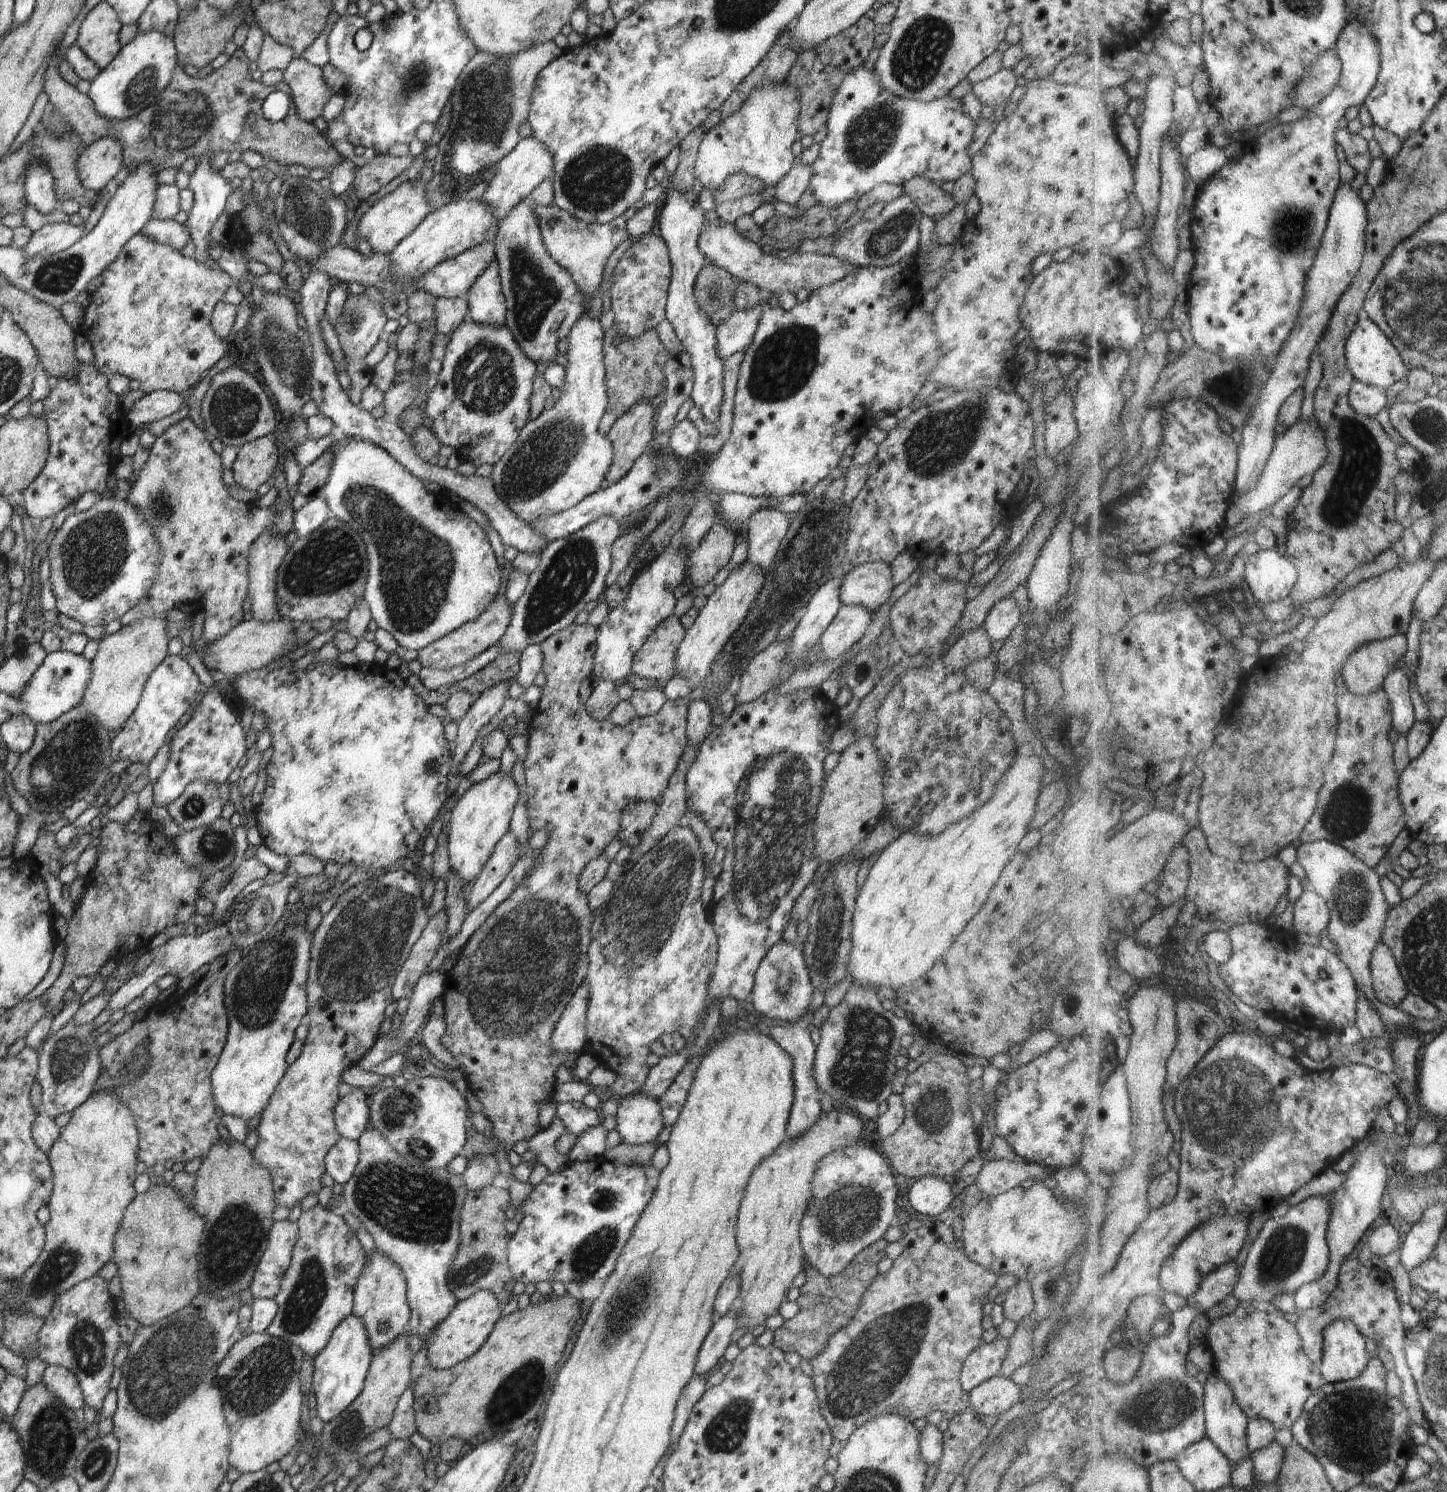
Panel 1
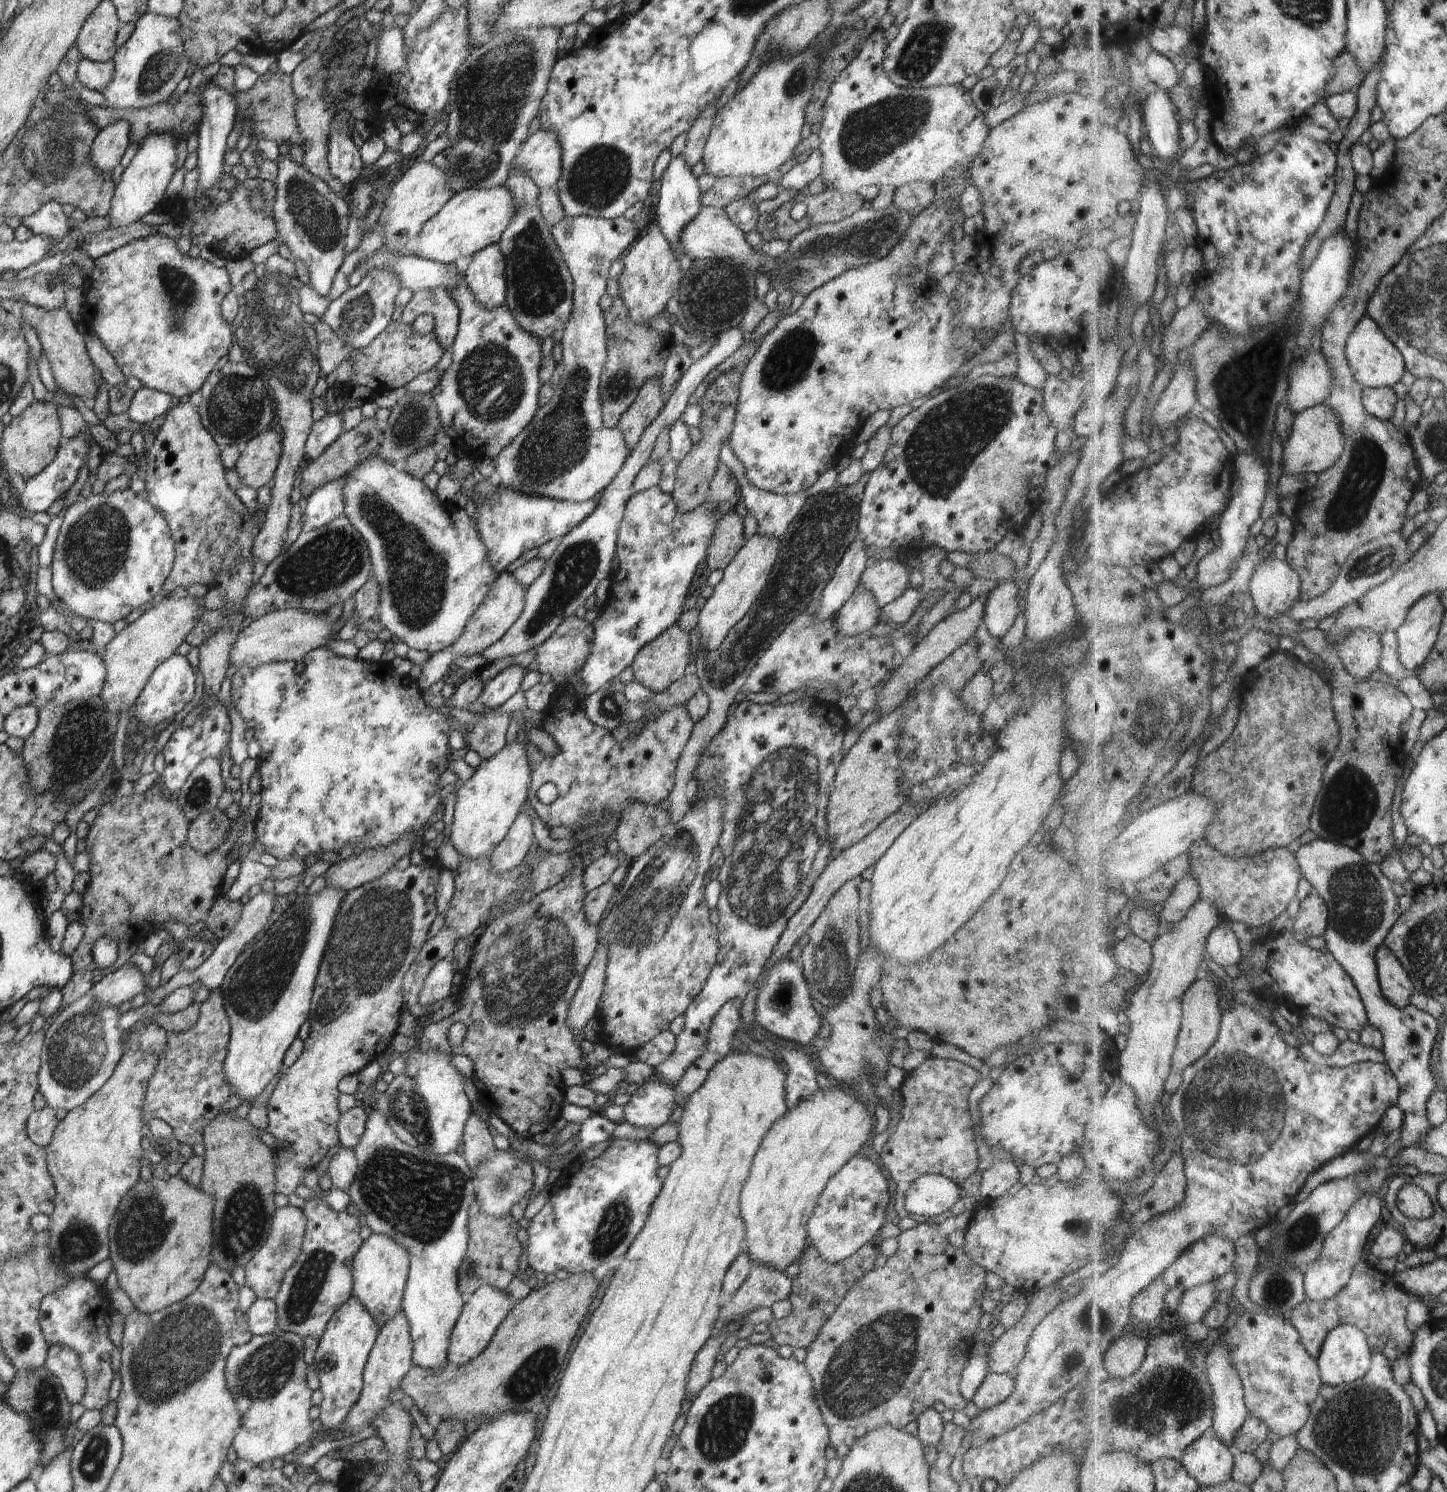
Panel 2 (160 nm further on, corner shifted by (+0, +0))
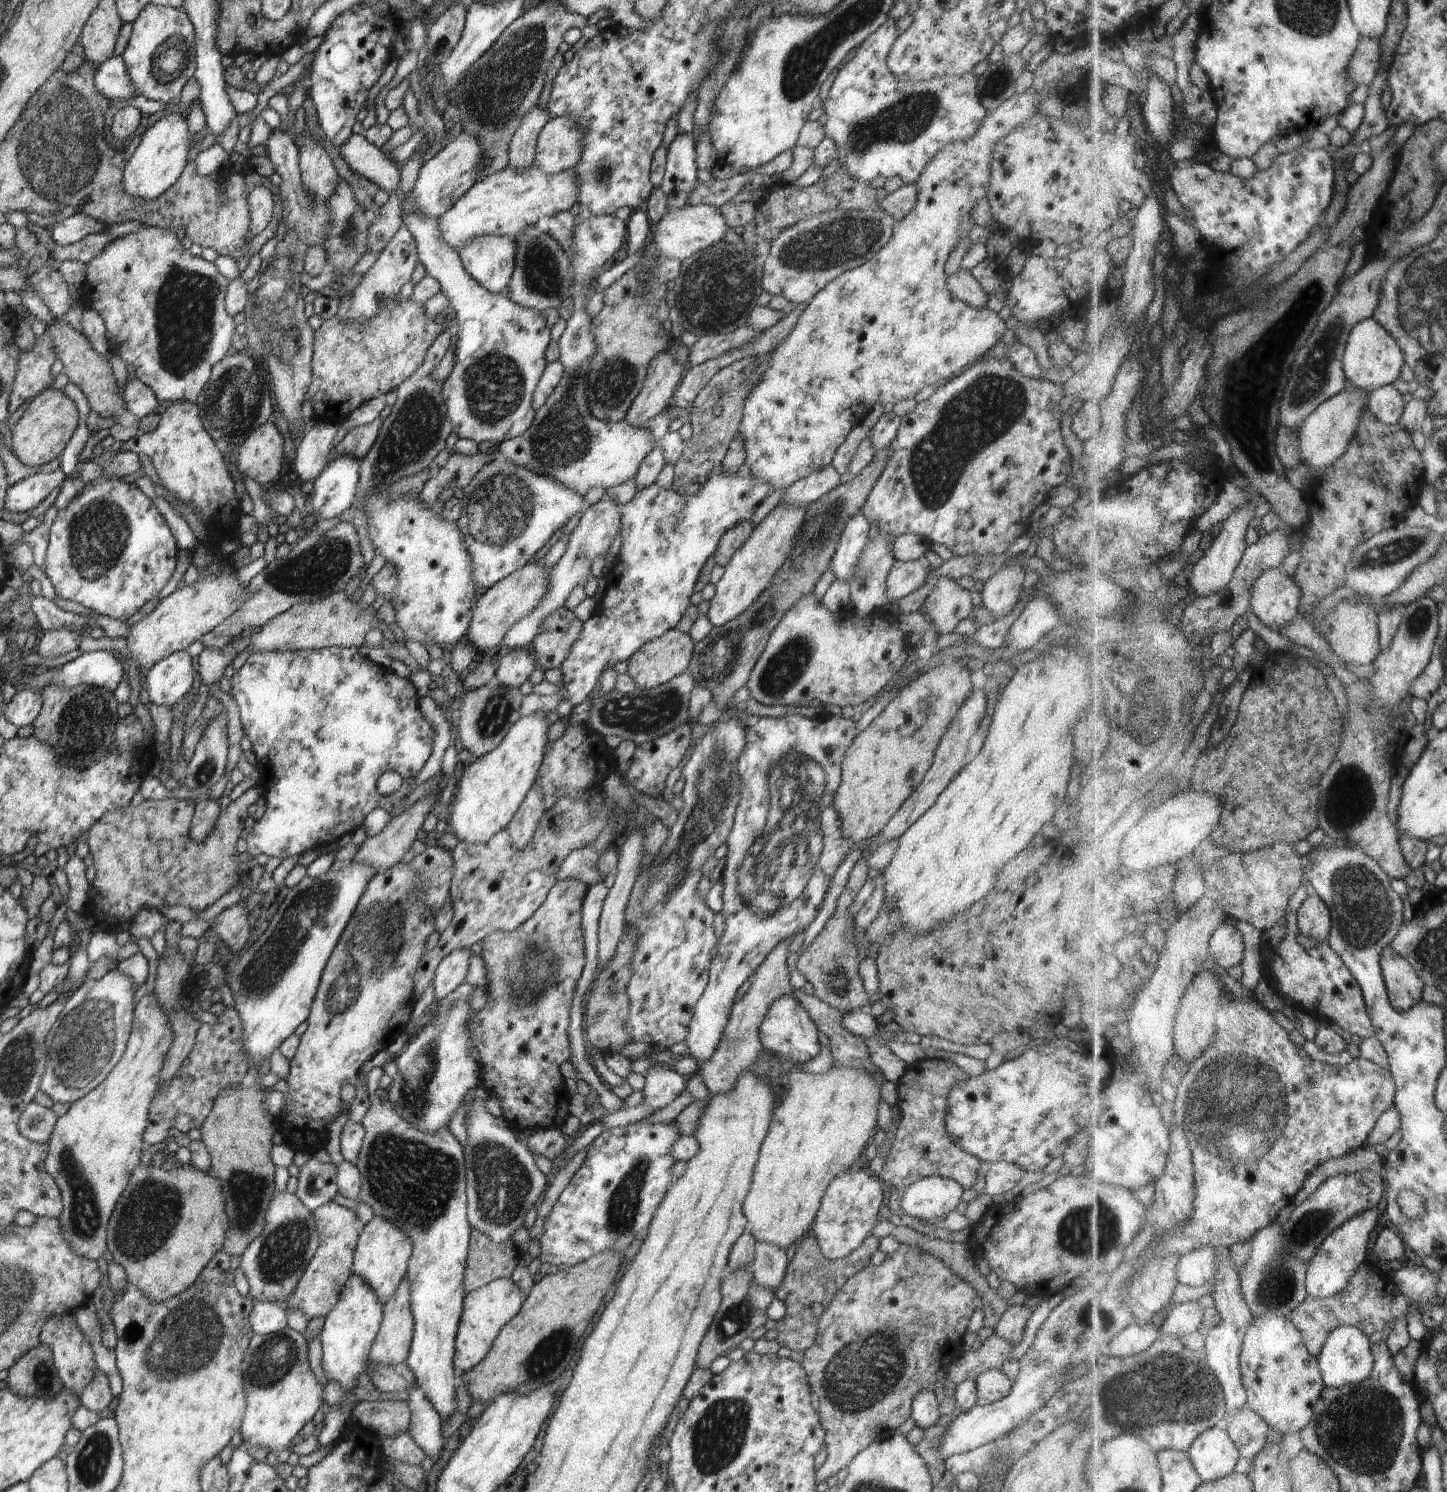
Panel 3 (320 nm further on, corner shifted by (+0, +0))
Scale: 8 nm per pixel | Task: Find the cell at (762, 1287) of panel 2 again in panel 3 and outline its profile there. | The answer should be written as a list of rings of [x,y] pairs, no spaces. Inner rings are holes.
[[[755,1241],[755,1255],[750,1269],[758,1284],[767,1286],[775,1294],[784,1278],[788,1263],[784,1249],[774,1243]]]

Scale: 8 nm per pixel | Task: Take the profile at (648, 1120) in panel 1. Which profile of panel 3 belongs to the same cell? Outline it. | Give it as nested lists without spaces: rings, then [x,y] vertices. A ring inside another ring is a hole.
[[[656,1066],[648,1069],[645,1081],[639,1086],[645,1096],[645,1103],[655,1111],[670,1104],[687,1086],[687,1077],[670,1068]]]

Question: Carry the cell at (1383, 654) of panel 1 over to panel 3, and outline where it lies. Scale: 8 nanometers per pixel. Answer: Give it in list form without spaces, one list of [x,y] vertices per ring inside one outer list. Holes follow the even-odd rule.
[[[1348,600],[1339,603],[1338,610],[1320,618],[1318,630],[1329,640],[1333,650],[1346,662],[1354,664],[1375,664],[1381,655],[1381,624],[1378,610],[1370,604],[1352,604]]]

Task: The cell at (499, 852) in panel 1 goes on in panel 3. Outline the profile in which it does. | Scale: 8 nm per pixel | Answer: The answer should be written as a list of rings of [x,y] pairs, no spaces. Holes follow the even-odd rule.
[[[534,784],[506,828],[515,849],[523,849],[530,842],[545,809],[543,792]]]

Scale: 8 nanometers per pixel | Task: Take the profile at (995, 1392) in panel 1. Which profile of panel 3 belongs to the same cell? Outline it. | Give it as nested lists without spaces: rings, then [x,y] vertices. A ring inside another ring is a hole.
[[[988,1369],[981,1372],[974,1380],[977,1388],[977,1404],[989,1405],[1002,1400],[1014,1388],[1001,1369]]]

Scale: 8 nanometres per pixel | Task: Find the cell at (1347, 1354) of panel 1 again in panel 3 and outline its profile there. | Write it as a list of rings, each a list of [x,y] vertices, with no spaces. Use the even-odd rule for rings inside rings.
[[[1342,1325],[1336,1329],[1327,1340],[1319,1363],[1323,1370],[1326,1387],[1342,1388],[1346,1385],[1357,1384],[1368,1380],[1374,1372],[1376,1357],[1373,1343],[1363,1329],[1354,1325]]]

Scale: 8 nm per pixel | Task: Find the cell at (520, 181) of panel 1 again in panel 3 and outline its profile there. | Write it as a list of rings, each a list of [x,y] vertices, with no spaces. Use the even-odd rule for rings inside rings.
[[[552,117],[537,138],[535,164],[541,168],[543,173],[553,175],[568,169],[573,169],[580,161],[583,149],[585,132],[581,129],[584,125],[578,125],[570,117]]]

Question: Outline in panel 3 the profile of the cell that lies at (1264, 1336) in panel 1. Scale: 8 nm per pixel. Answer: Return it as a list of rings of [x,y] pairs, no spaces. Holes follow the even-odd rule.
[[[1256,1315],[1255,1322],[1247,1328],[1241,1363],[1243,1366],[1243,1379],[1249,1394],[1248,1405],[1268,1422],[1272,1429],[1288,1436],[1292,1433],[1303,1431],[1315,1420],[1318,1407],[1326,1388],[1323,1370],[1319,1357],[1313,1355],[1304,1333],[1292,1322],[1290,1317],[1278,1315]]]

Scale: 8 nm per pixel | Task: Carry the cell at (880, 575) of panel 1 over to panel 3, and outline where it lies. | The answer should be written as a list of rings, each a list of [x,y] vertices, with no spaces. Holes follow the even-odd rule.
[[[924,558],[915,561],[896,560],[886,581],[886,594],[891,603],[898,602],[900,598],[904,598],[910,592],[924,586],[928,574],[934,569],[931,565],[924,566],[922,561],[924,561]]]

